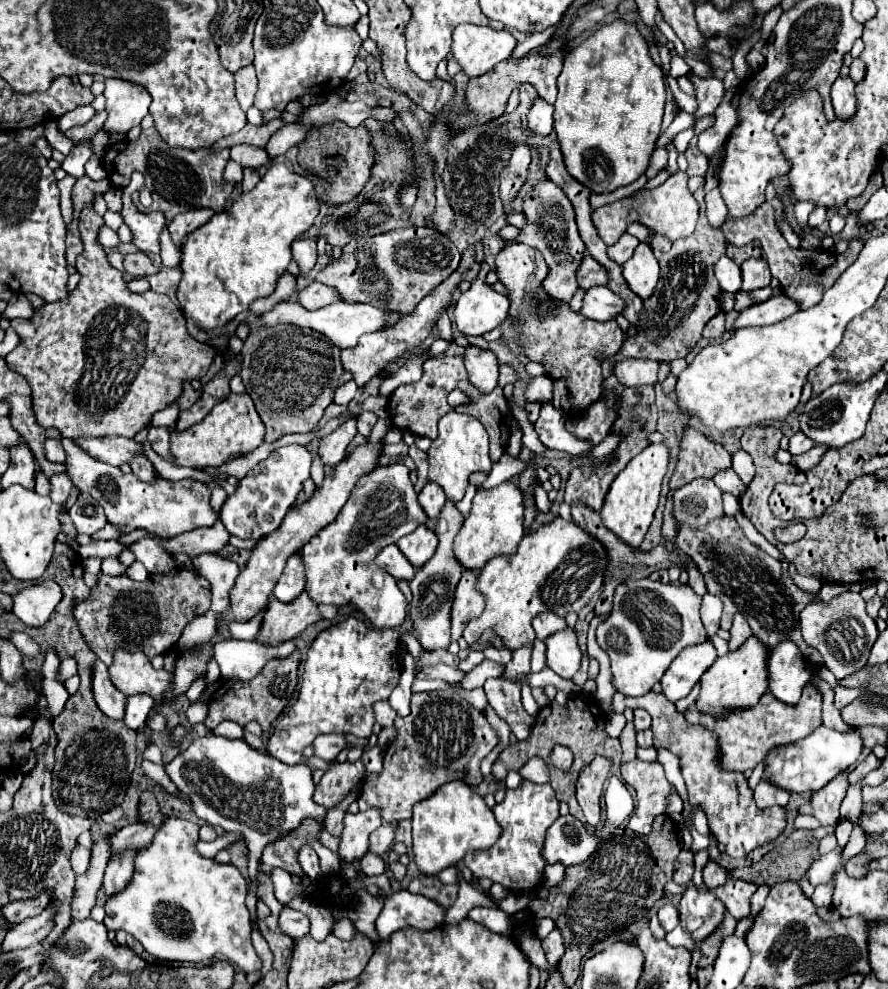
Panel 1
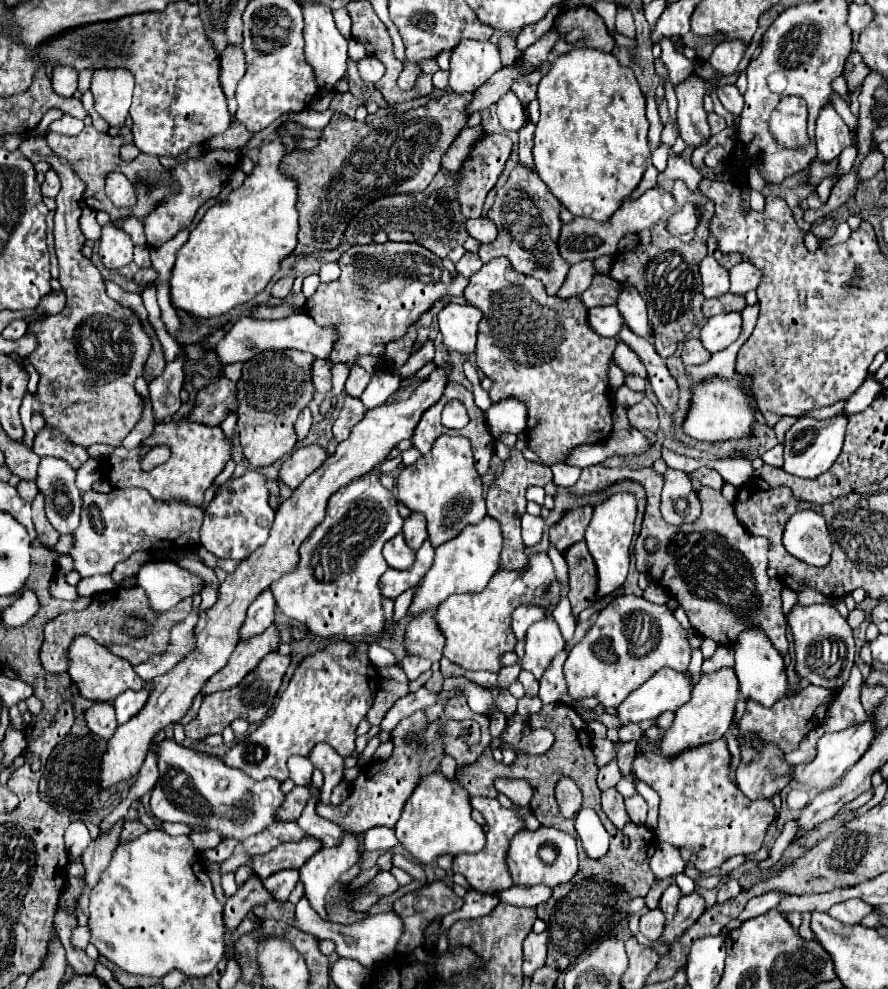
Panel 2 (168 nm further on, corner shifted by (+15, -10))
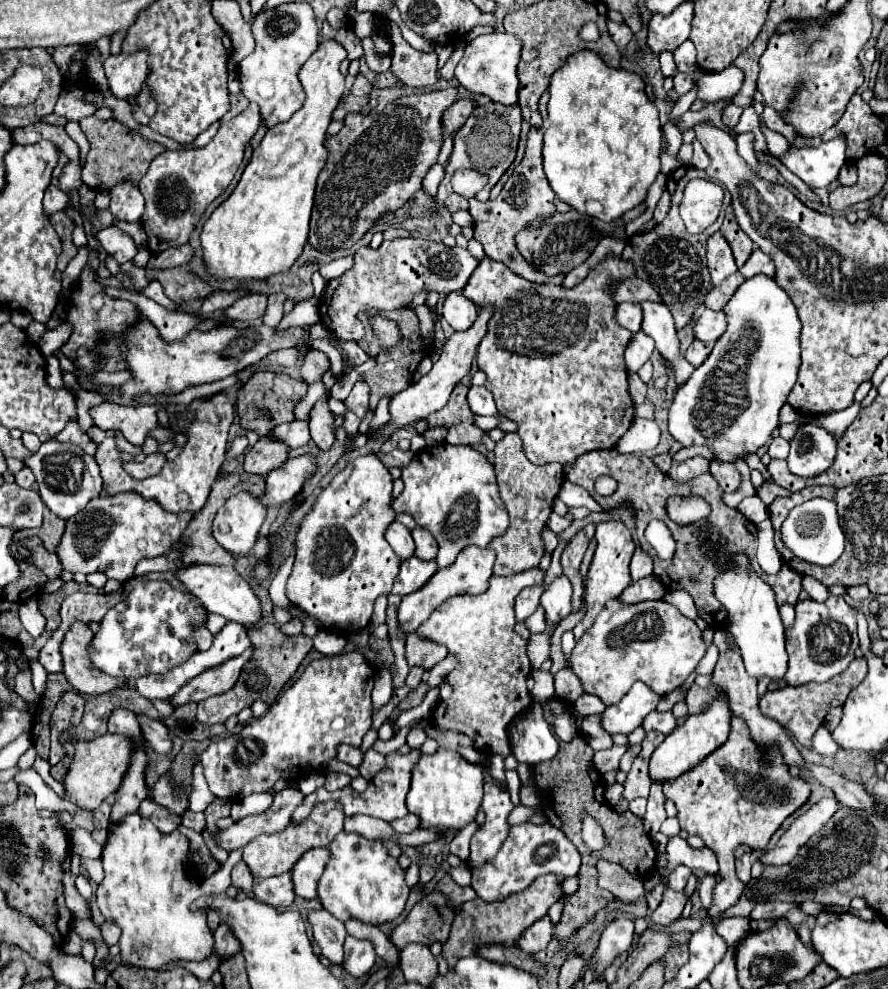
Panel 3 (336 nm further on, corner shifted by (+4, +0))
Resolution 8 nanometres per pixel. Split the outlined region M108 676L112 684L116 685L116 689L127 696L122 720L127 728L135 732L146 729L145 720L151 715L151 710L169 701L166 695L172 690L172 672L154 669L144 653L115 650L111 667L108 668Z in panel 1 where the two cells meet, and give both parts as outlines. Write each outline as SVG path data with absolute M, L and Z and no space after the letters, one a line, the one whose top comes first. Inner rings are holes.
M115 650L108 676L126 696L150 695L156 707L169 701L166 695L172 690L172 672L154 669L144 653Z
M141 694L127 696L125 712L122 717L125 726L138 732L146 729L145 720L156 709L156 703L150 695Z

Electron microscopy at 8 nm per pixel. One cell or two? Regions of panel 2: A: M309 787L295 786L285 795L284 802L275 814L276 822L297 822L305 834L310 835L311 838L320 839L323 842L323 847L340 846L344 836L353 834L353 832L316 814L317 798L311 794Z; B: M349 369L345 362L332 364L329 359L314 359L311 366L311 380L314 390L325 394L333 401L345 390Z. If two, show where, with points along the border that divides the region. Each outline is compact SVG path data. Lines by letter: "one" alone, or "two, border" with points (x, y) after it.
A: two, border (311, 794), (296, 819), (297, 821)
B: two, border (332, 364), (330, 366), (330, 396)

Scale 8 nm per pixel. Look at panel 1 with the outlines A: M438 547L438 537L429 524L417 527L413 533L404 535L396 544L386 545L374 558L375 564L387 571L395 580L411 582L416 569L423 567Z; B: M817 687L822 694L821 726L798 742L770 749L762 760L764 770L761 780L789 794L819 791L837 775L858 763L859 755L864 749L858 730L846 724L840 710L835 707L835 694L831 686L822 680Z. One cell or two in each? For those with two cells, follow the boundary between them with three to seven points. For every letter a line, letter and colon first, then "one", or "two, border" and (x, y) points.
A: two, border (396, 543), (400, 552), (415, 569)
B: two, border (822, 724), (842, 732), (853, 729)

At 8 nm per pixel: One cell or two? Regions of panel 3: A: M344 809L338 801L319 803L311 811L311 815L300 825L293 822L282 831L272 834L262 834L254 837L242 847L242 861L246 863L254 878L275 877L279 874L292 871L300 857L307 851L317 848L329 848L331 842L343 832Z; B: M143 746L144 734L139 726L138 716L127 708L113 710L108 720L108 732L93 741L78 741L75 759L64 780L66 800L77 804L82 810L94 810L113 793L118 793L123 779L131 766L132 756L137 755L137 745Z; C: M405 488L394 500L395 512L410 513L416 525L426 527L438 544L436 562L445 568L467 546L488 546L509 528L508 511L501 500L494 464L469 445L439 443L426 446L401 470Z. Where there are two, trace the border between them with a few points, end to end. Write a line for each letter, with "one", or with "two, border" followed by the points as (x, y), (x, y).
A: one
B: two, border (140, 730), (135, 735), (107, 732)
C: one

